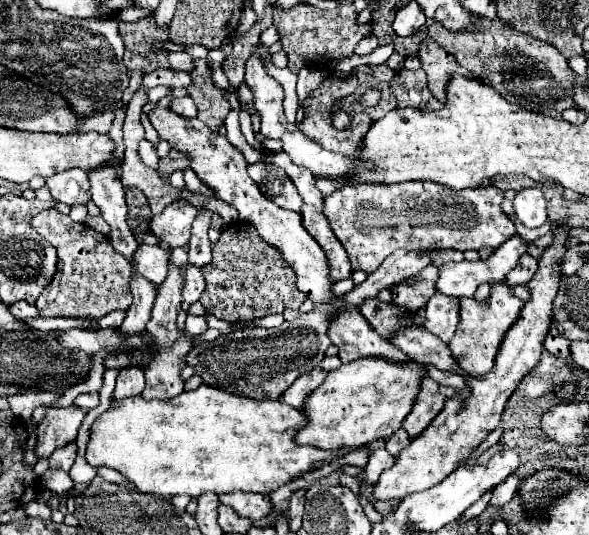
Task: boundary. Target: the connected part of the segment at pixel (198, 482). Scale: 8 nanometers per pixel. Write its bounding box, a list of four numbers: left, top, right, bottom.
[85,384,367,498]

